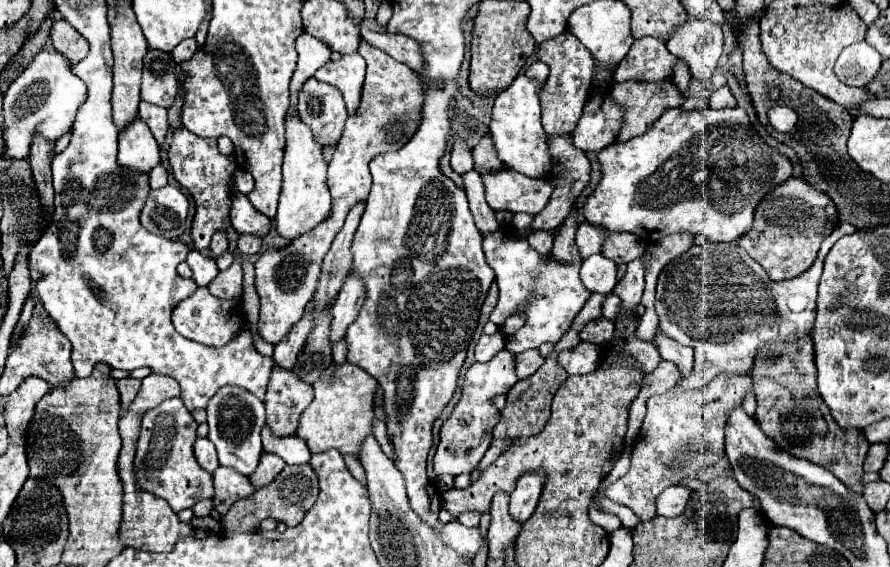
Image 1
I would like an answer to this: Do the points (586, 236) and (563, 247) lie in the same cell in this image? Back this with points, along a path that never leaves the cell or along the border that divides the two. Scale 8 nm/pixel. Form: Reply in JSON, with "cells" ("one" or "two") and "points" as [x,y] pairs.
{"cells":"two","points":[[579,224],[577,227],[577,232],[575,233],[575,243],[577,244],[582,259]]}

